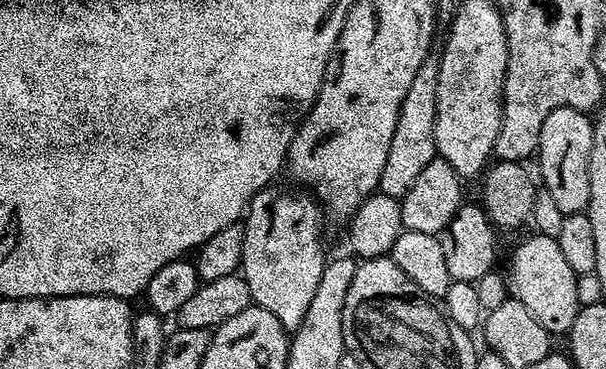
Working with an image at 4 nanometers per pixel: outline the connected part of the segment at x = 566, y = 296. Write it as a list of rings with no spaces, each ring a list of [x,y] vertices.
[[[536,232],[530,235],[526,242],[518,244],[517,251],[514,252],[513,259],[509,262],[509,270],[507,269],[509,289],[512,297],[517,298],[519,304],[523,304],[523,308],[527,308],[527,312],[531,312],[535,320],[539,320],[539,324],[543,324],[543,328],[550,336],[564,335],[571,328],[571,324],[575,324],[575,316],[579,312],[579,307],[573,302],[578,271],[573,270],[564,248],[560,246],[562,243],[558,239],[548,238]]]

